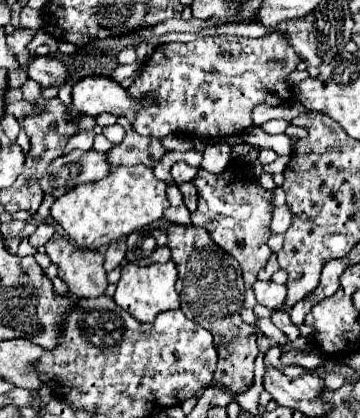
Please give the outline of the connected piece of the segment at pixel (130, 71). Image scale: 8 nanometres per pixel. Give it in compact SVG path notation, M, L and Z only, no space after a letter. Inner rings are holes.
M139 63L137 65L119 65L119 67L113 69L111 79L127 89L135 81L135 77L139 77L139 73L141 73L141 65Z

